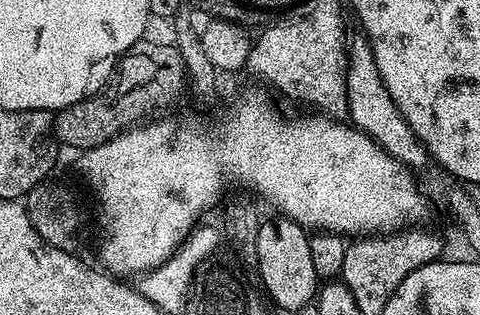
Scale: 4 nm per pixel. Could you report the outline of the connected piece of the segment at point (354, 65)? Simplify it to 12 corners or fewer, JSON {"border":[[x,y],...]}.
{"border":[[370,42],[347,44],[350,123],[404,167],[429,162],[377,72]]}

